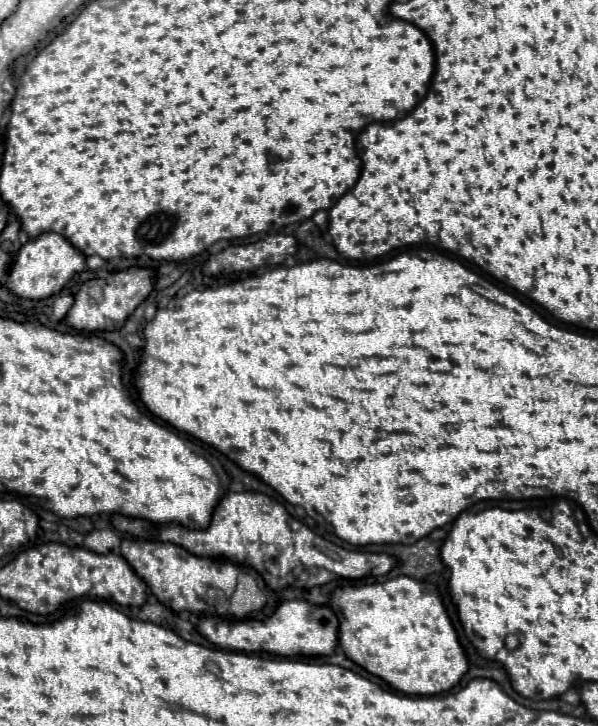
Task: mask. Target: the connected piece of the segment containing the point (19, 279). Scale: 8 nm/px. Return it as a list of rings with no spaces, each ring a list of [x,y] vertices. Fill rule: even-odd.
[[[39,234],[35,238],[29,238],[25,246],[21,246],[15,264],[9,272],[7,278],[7,288],[21,298],[29,298],[29,300],[41,300],[41,298],[49,298],[51,294],[61,292],[63,288],[71,288],[79,282],[79,274],[85,270],[85,256],[79,254],[79,250],[75,250],[75,246],[71,246],[67,242],[67,238],[63,238],[61,234]]]

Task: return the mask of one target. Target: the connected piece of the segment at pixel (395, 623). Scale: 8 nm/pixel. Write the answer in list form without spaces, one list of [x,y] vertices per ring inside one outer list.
[[[397,576],[393,580],[377,584],[335,588],[329,598],[329,608],[333,608],[341,622],[339,646],[343,648],[345,656],[365,668],[369,674],[385,680],[393,690],[399,690],[403,694],[433,696],[453,688],[469,668],[463,648],[459,646],[457,632],[443,608],[441,596],[429,590],[419,580],[413,580],[409,576]]]

